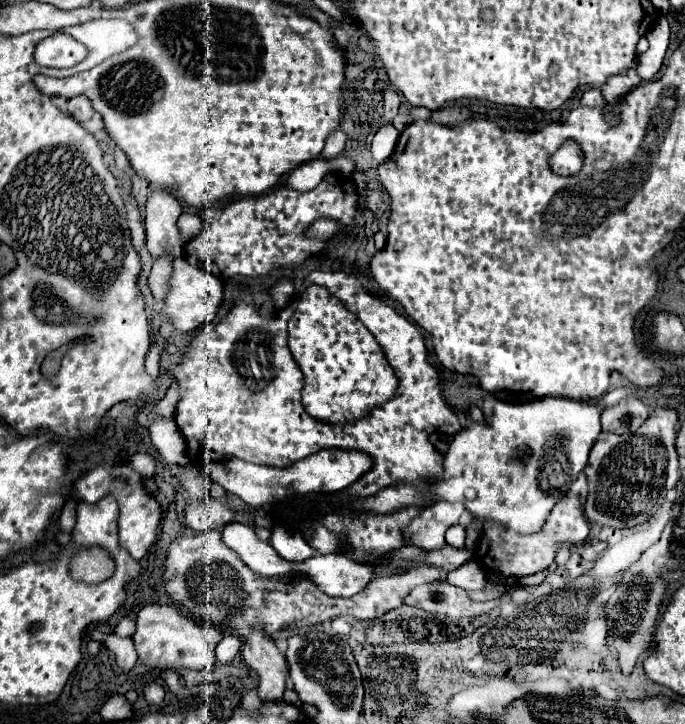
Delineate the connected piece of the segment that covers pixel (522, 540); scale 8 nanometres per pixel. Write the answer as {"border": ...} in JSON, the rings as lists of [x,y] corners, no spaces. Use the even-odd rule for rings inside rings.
{"border":[[[568,495],[568,497],[564,497],[564,499],[560,499],[556,503],[556,507],[552,509],[552,513],[546,519],[544,527],[536,535],[518,535],[511,529],[501,527],[498,523],[491,521],[486,522],[482,530],[482,539],[490,541],[486,564],[490,562],[491,571],[495,571],[500,575],[508,575],[508,577],[524,577],[524,575],[532,575],[532,573],[544,571],[554,561],[556,543],[578,545],[588,535],[590,535],[590,523],[586,521],[586,517],[582,513],[580,499],[572,497],[572,495]]]}

